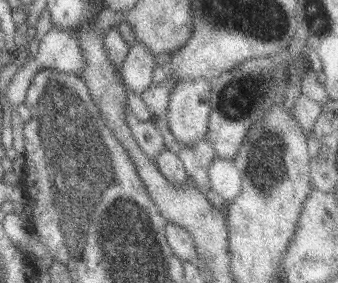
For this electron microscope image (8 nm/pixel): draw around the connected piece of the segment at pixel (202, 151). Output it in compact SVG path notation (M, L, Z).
M201 138L193 143L193 146L177 144L174 146L174 151L182 164L185 176L193 182L193 188L203 195L207 194L209 190L207 169L215 158L207 138Z

